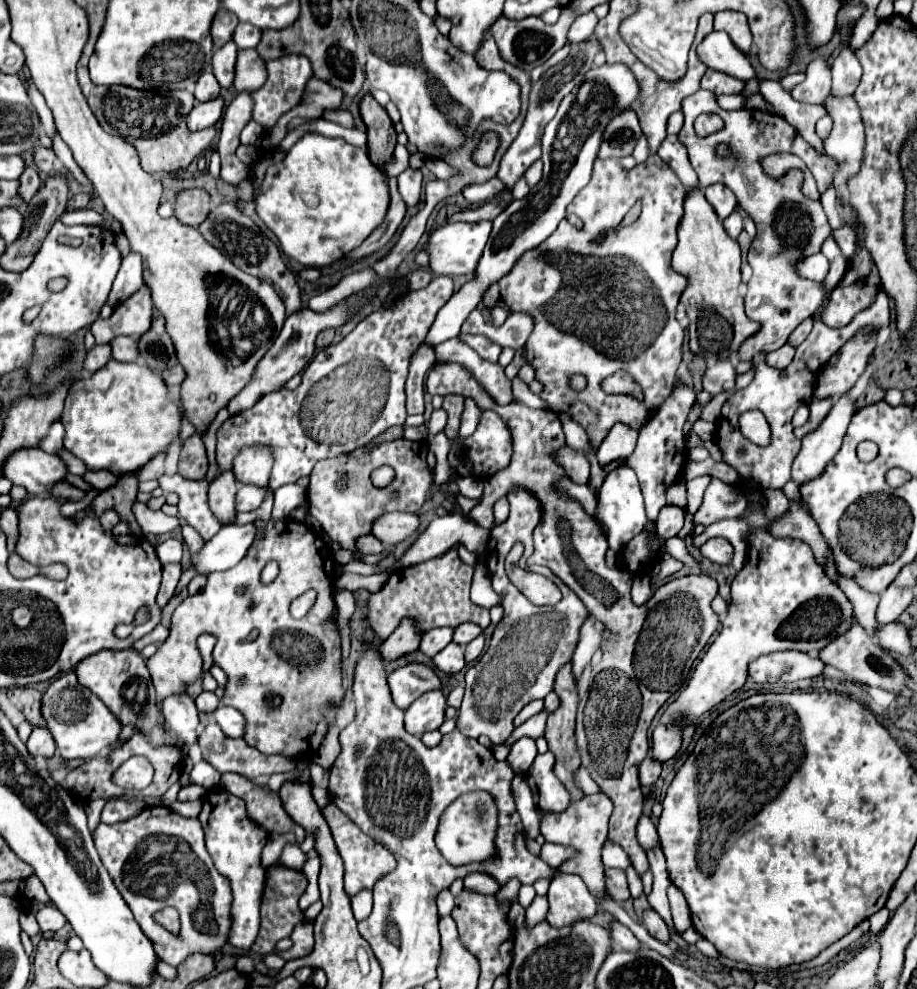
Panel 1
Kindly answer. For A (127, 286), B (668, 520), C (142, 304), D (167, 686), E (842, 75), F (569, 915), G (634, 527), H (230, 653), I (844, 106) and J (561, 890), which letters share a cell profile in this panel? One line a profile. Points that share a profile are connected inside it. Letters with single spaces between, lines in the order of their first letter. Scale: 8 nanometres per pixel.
A
B
C
D H
E
F J
G
I

